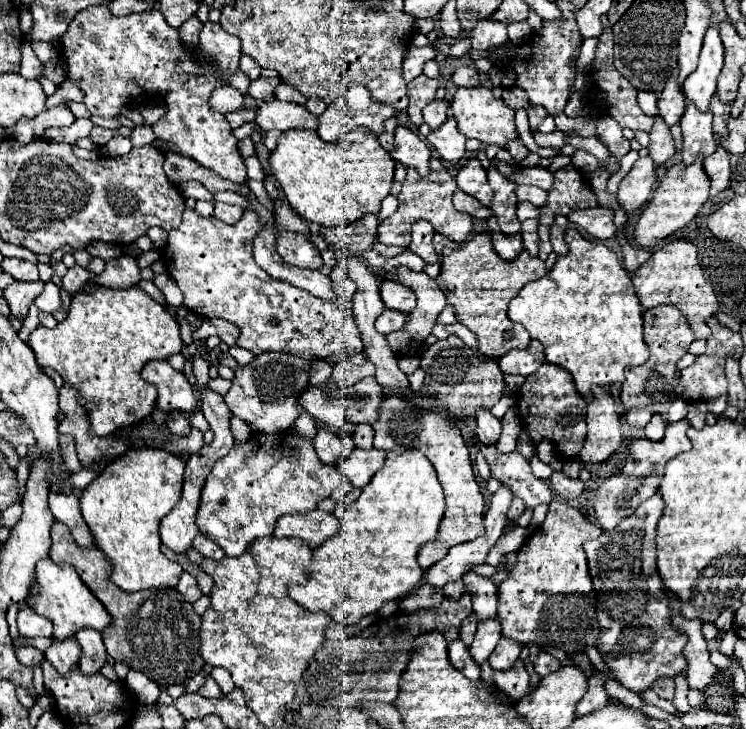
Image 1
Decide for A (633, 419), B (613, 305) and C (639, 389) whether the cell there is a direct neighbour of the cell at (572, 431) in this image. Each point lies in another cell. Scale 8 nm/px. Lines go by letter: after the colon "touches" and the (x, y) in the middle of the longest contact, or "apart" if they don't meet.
A: apart
B: touches (571, 378)
C: apart

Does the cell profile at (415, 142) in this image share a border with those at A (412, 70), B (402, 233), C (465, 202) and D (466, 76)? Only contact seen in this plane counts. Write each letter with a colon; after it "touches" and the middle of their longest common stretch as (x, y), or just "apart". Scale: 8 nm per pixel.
A: apart
B: touches (418, 171)
C: apart
D: apart

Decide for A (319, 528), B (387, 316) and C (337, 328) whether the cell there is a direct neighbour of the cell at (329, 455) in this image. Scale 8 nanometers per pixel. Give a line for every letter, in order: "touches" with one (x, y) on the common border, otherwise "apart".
A: apart
B: apart
C: apart

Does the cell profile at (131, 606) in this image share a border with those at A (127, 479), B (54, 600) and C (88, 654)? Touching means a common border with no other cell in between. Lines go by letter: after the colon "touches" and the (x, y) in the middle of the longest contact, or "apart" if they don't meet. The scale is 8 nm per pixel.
A: touches (117, 584)
B: touches (87, 587)
C: touches (103, 644)

